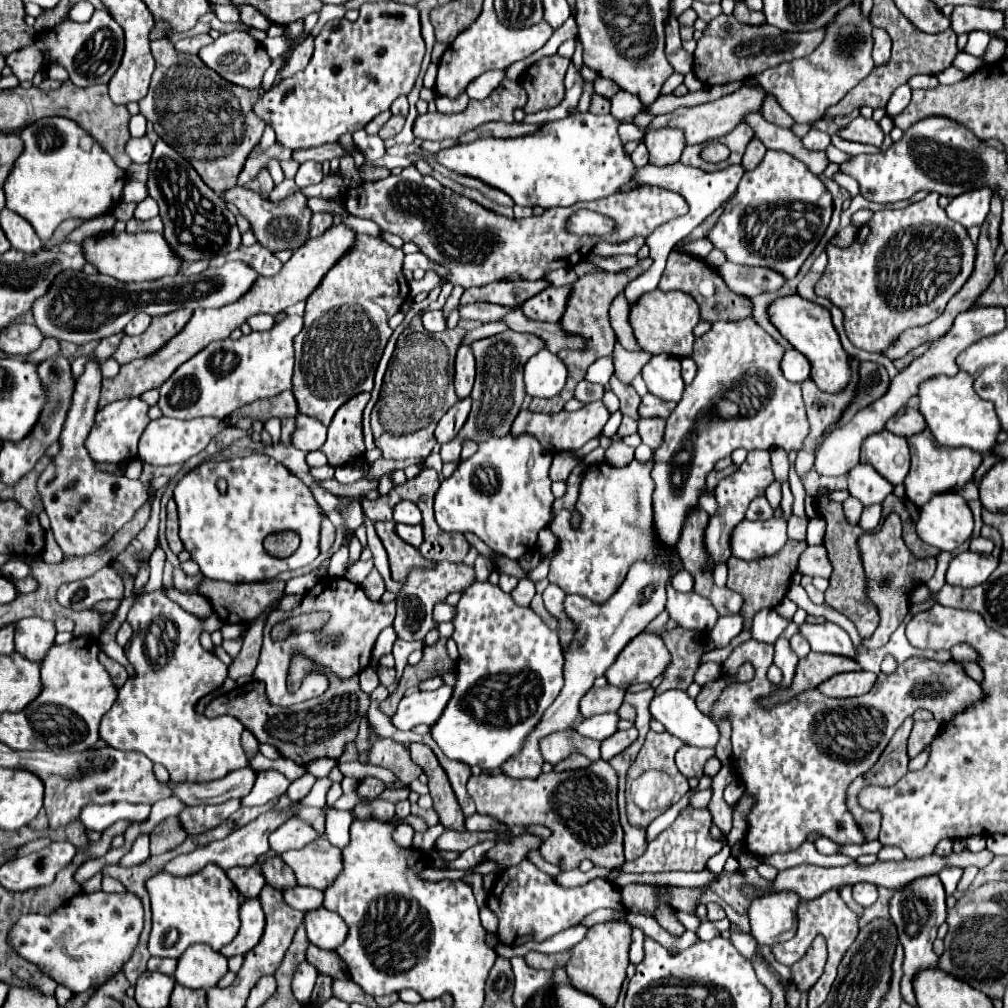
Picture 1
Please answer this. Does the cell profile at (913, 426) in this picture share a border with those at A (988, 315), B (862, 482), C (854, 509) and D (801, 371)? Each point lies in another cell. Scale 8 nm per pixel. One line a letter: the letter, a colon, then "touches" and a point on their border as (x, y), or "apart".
A: touches (894, 417)
B: apart
C: apart
D: apart

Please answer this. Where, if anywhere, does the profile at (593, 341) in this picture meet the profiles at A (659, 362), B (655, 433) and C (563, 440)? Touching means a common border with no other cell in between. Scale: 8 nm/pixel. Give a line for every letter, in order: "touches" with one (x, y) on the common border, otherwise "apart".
A: apart
B: apart
C: touches (545, 412)

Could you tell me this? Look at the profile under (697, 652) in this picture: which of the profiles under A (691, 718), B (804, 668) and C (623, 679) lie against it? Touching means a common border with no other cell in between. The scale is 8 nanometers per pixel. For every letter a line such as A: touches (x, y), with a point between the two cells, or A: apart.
A: touches (670, 688)
B: apart
C: touches (668, 652)

